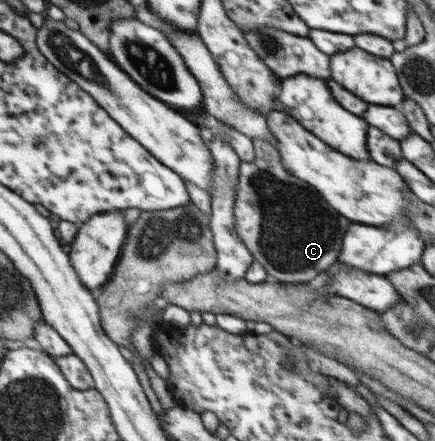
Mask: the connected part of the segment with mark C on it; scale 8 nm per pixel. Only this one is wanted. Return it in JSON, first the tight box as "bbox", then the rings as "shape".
{"bbox":[234,140,351,286],"shape":[[[252,140],[256,158],[253,161],[242,161],[239,166],[238,187],[234,205],[234,228],[236,234],[258,261],[268,276],[279,283],[297,286],[308,283],[321,272],[327,272],[341,251],[342,239],[351,221],[347,221],[331,207],[325,198],[306,181],[289,173],[280,160],[278,149],[269,142]]]}

